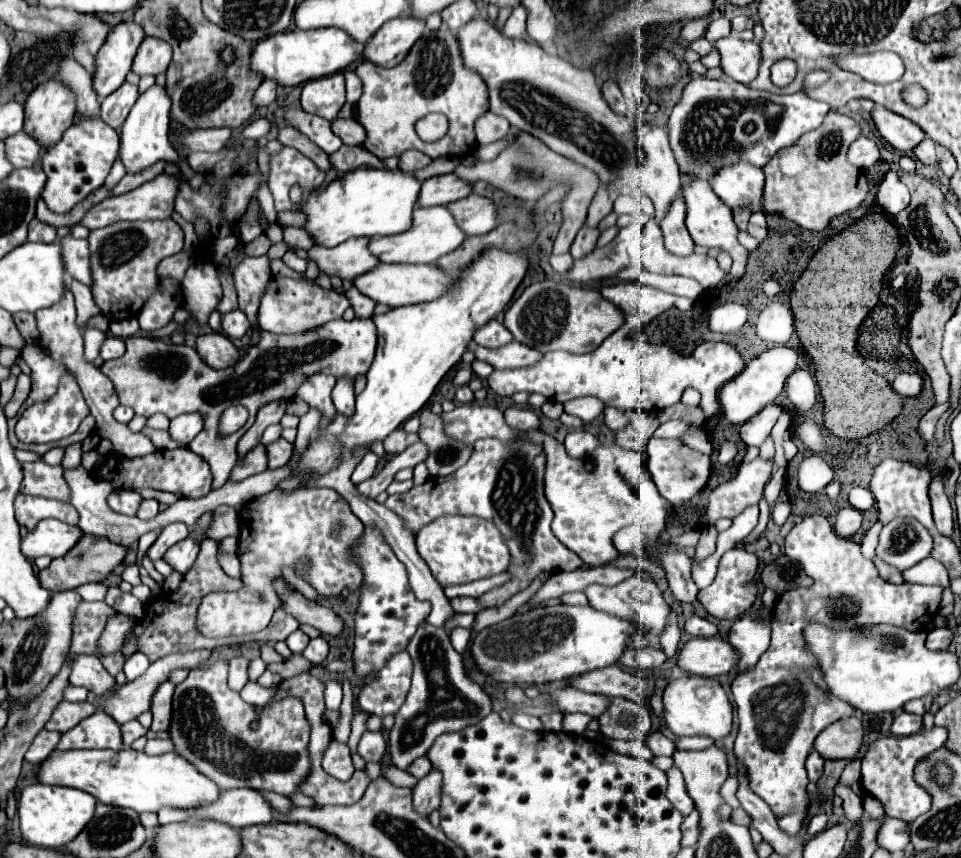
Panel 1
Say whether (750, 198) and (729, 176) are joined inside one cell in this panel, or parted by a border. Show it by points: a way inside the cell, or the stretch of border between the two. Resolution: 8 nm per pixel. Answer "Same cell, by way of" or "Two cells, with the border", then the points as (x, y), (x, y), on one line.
Same cell, by way of (740, 187)

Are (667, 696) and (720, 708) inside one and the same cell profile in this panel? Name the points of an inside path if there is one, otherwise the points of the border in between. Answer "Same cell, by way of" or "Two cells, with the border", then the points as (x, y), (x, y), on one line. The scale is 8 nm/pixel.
Same cell, by way of (694, 702)

